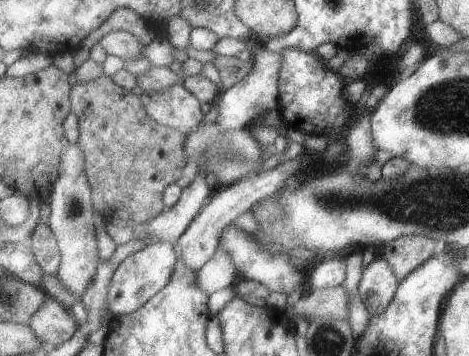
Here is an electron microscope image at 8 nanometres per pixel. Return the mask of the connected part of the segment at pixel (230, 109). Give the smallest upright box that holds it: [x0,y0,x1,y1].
[212,37,281,131]

